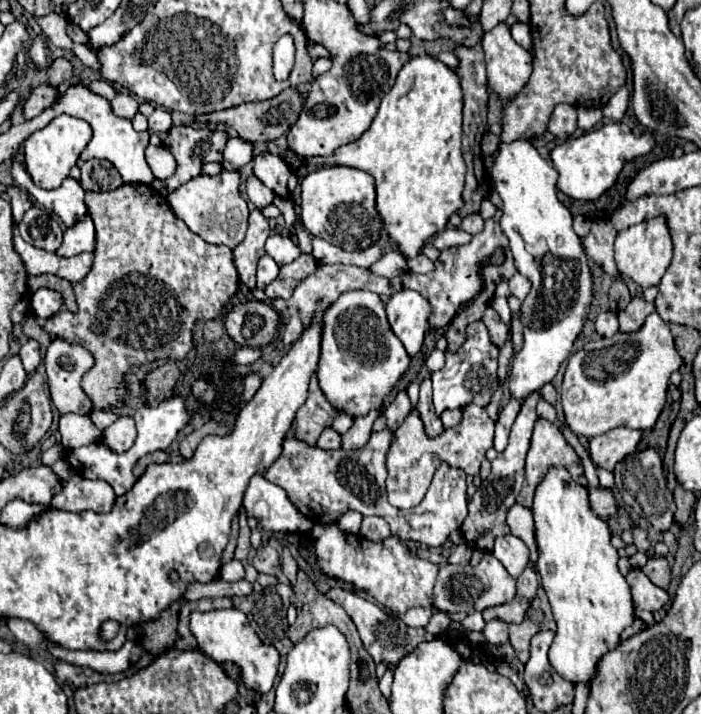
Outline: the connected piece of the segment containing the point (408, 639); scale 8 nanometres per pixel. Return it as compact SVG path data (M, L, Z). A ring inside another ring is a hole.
M334 587L326 593L332 601L336 601L338 605L342 605L346 609L346 613L352 617L354 625L358 627L360 639L364 643L364 649L372 655L374 663L386 663L386 665L398 665L408 653L412 653L412 649L416 649L416 645L424 643L424 641L432 641L436 639L436 635L428 633L424 627L420 629L412 629L408 627L400 617L392 617L386 611L382 611L378 605L374 605L368 599L358 597L356 593L344 591L340 587Z

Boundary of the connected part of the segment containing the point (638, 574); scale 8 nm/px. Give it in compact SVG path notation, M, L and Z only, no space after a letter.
M632 569L626 575L626 581L632 589L632 599L638 609L648 609L648 611L660 611L668 603L668 593L660 587L656 587L640 569Z

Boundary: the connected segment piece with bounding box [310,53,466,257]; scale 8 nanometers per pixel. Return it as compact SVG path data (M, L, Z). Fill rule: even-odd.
M416 55L400 69L396 83L384 95L370 129L360 139L342 145L334 155L312 157L310 163L336 163L370 173L376 179L376 207L384 219L384 229L406 257L416 257L422 251L426 239L444 231L448 217L462 207L462 189L466 175L466 165L460 151L462 105L464 99L460 79L454 69L432 55Z

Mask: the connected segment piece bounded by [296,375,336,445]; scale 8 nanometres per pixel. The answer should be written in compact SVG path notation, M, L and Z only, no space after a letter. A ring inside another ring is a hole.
M312 375L308 399L296 413L296 437L314 445L320 433L332 425L334 415L336 407L324 397L322 389L318 387L316 375Z

